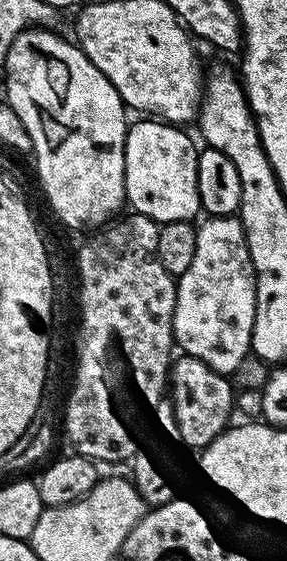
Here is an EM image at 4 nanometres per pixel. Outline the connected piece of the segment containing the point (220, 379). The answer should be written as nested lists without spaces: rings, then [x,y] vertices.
[[[181,353],[172,360],[167,387],[171,392],[181,443],[186,448],[203,449],[211,441],[215,441],[215,437],[226,427],[230,426],[229,414],[233,411],[233,387],[229,382],[226,376],[211,369],[211,365],[203,365],[199,357]]]

